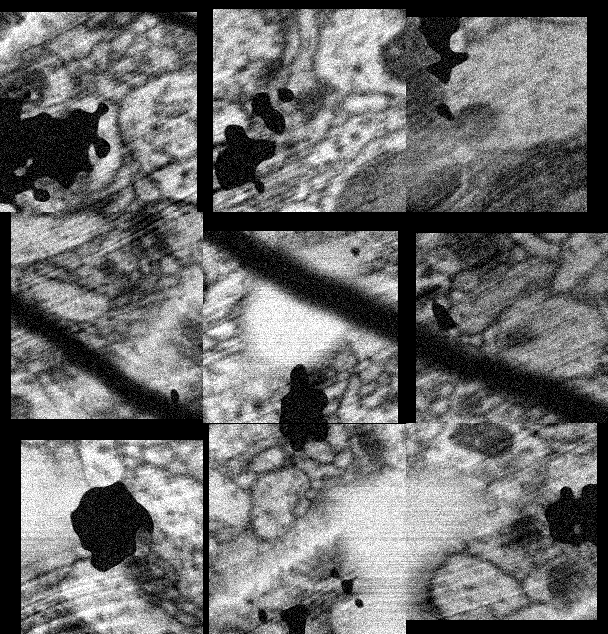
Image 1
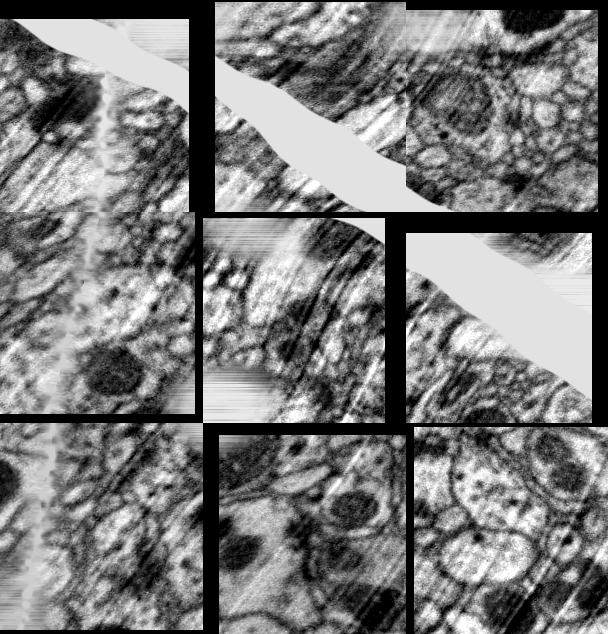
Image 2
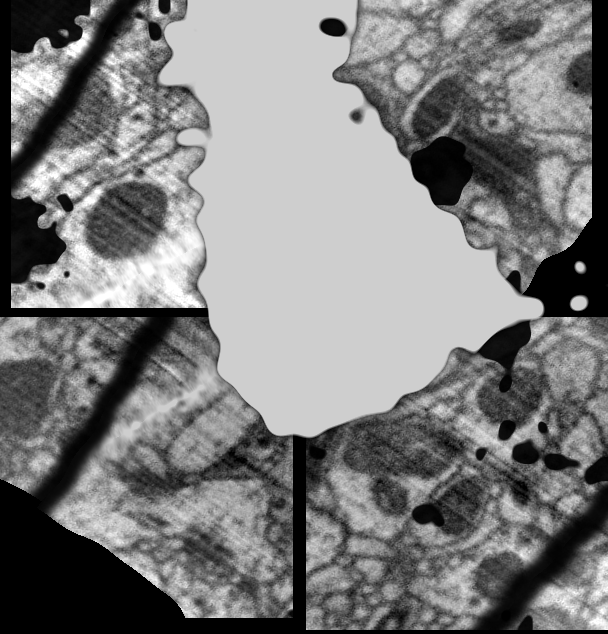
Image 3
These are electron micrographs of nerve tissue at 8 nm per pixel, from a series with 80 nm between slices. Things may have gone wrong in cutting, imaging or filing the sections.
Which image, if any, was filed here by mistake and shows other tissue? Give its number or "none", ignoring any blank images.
none

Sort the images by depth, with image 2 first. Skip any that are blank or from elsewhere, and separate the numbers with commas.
2, 1, 3

